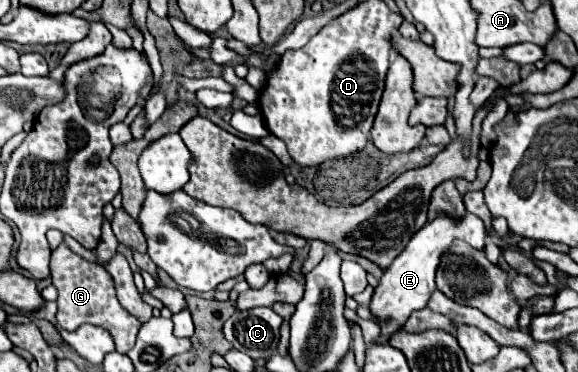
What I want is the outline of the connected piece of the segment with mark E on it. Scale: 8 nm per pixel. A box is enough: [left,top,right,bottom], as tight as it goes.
[370,212,486,342]

